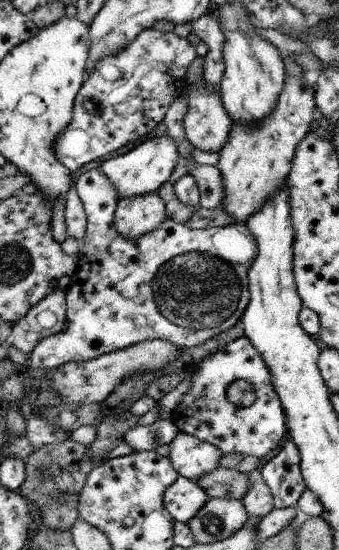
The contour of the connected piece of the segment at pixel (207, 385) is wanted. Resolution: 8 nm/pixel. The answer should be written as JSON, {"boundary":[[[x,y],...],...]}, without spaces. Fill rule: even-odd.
{"boundary":[[[244,335],[217,353],[203,357],[191,370],[191,382],[192,386],[183,395],[182,403],[171,413],[173,423],[180,431],[214,444],[224,455],[241,453],[258,458],[269,455],[285,439],[289,420],[282,400],[275,391],[270,367],[267,367],[258,348]],[[239,379],[249,381],[257,393],[255,403],[249,407],[235,407],[227,399],[227,387]]]}

